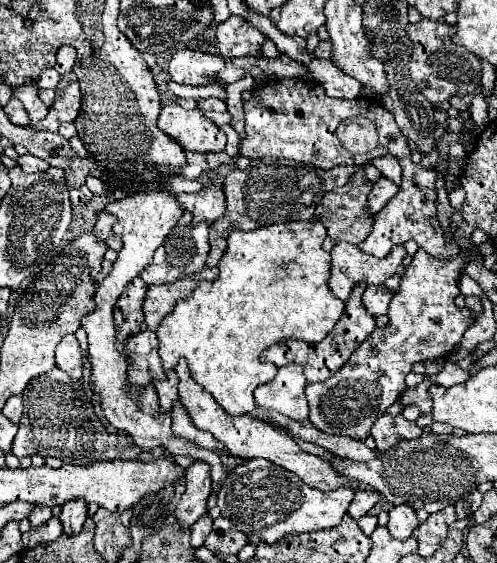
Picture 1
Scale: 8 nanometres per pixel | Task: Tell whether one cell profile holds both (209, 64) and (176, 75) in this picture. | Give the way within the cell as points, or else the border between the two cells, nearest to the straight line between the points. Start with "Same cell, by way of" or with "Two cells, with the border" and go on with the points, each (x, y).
Same cell, by way of (193, 67)

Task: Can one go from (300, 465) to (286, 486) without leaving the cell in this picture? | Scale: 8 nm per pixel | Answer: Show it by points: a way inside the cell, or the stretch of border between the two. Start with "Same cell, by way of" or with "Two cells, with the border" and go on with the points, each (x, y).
Two cells, with the border (244, 460), (266, 459), (272, 464), (282, 467), (286, 472), (292, 471), (309, 487), (314, 487), (321, 491), (334, 491), (345, 485), (351, 487)

